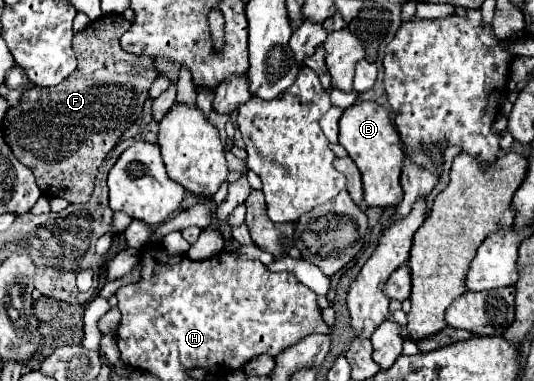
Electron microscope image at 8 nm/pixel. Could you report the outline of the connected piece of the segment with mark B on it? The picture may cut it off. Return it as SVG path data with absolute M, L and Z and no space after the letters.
M356 103L348 107L340 119L340 133L338 143L348 151L348 157L356 163L362 175L364 187L364 203L368 207L394 207L402 201L402 187L400 187L400 169L402 169L402 141L394 123L390 121L390 113L380 107L378 103Z

